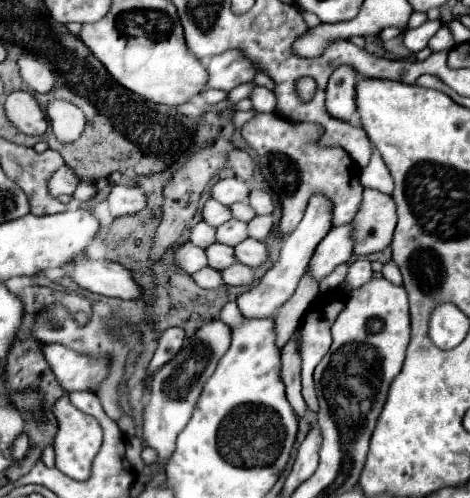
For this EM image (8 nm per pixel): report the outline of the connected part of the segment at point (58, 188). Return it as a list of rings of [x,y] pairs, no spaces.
[[[62,166],[52,178],[50,178],[50,194],[56,198],[60,194],[74,194],[78,186],[78,178],[74,178],[72,170],[68,166]]]

